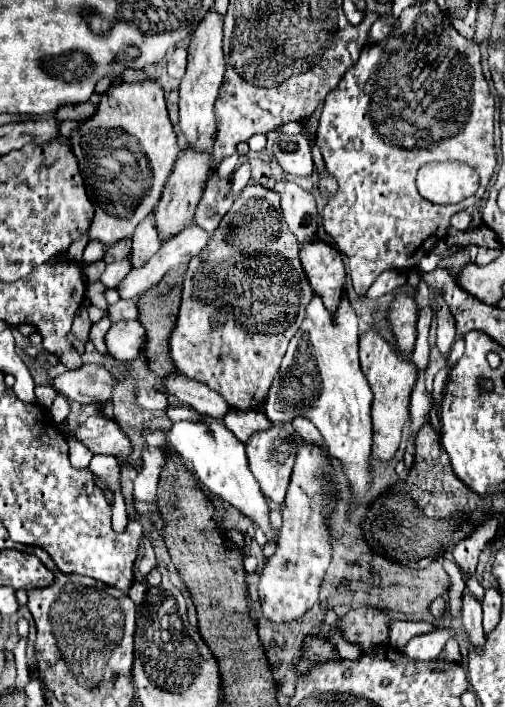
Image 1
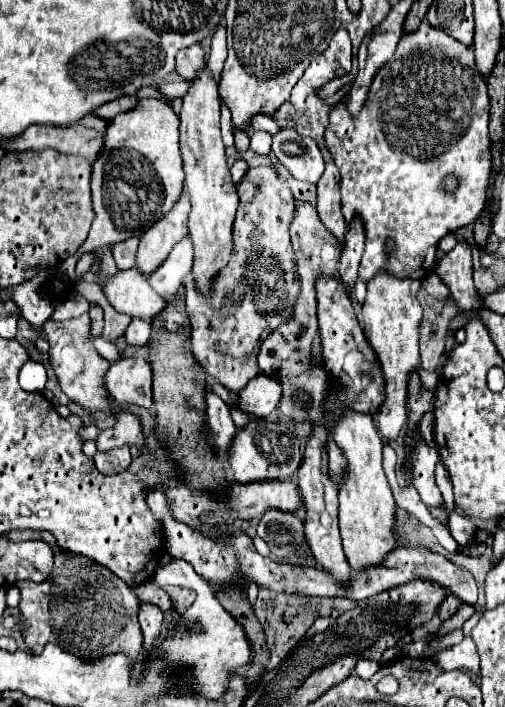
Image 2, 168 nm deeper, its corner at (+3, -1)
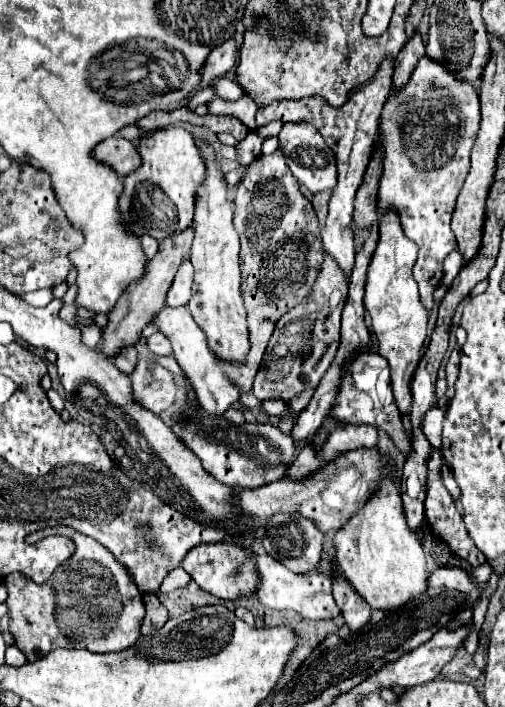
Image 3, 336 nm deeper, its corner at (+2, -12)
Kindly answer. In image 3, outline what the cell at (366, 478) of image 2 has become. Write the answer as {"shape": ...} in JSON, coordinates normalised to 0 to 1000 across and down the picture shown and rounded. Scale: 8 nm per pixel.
{"shape":[[[760,673],[729,713],[665,752],[665,792],[709,840],[749,863],[784,863],[844,835],[844,789],[836,772],[800,736],[788,687]]]}

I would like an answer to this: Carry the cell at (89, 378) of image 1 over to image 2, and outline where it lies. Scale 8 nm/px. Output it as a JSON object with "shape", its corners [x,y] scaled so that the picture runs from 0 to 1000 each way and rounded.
{"shape":[[[244,505],[220,516],[212,525],[212,553],[220,562],[240,570],[263,570],[275,576],[303,576],[303,542],[299,516],[279,505]]]}

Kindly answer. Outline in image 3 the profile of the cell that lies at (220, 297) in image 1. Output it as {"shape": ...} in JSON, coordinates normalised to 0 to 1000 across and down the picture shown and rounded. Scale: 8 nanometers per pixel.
{"shape":[[[554,212],[539,221],[507,223],[487,238],[487,246],[467,266],[463,311],[471,311],[471,331],[479,342],[475,410],[491,450],[495,498],[471,523],[448,518],[448,529],[475,554],[495,554],[547,453],[610,419],[614,402],[634,385],[638,337],[618,289],[594,274],[590,255],[574,246]]]}

